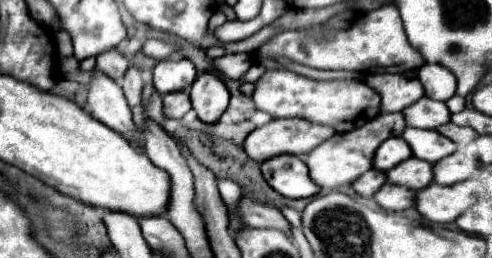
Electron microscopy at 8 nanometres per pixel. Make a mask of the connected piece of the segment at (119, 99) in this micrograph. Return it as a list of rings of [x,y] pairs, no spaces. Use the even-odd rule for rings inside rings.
[[[101,73],[101,79],[97,79],[93,87],[89,87],[87,103],[91,107],[91,115],[97,121],[121,133],[129,143],[141,149],[145,147],[141,139],[141,131],[133,125],[133,115],[131,115],[131,109],[127,105],[127,99],[119,83],[113,83],[113,79]]]

